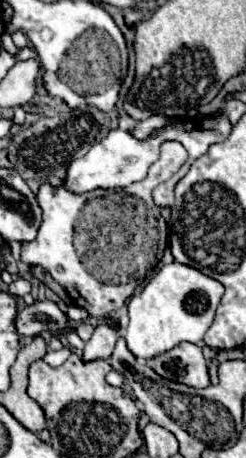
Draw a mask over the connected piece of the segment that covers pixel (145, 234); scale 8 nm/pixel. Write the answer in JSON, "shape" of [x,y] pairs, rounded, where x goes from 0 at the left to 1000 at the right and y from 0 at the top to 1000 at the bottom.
{"shape":[[[663,310],[654,341],[589,393],[500,415],[394,410],[305,424],[264,402],[167,402],[150,445],[175,459],[175,480],[150,520],[85,533],[85,572],[183,585],[272,633],[297,664],[346,672],[370,694],[476,681],[549,629],[614,607],[663,559],[679,524],[646,507],[654,467],[622,445],[618,417],[687,393],[752,349],[760,328],[728,310]]]}

